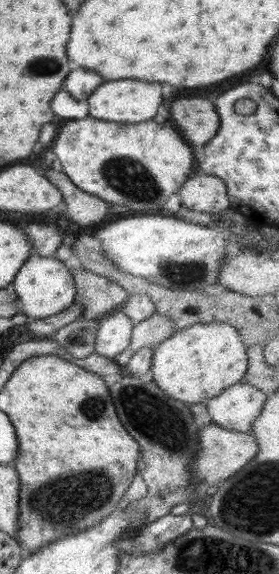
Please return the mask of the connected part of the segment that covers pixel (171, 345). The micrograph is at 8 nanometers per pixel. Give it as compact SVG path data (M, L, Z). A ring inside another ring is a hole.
M197 323L163 340L153 350L153 381L169 397L190 405L206 404L224 389L242 382L248 369L249 357L239 331L231 325Z

